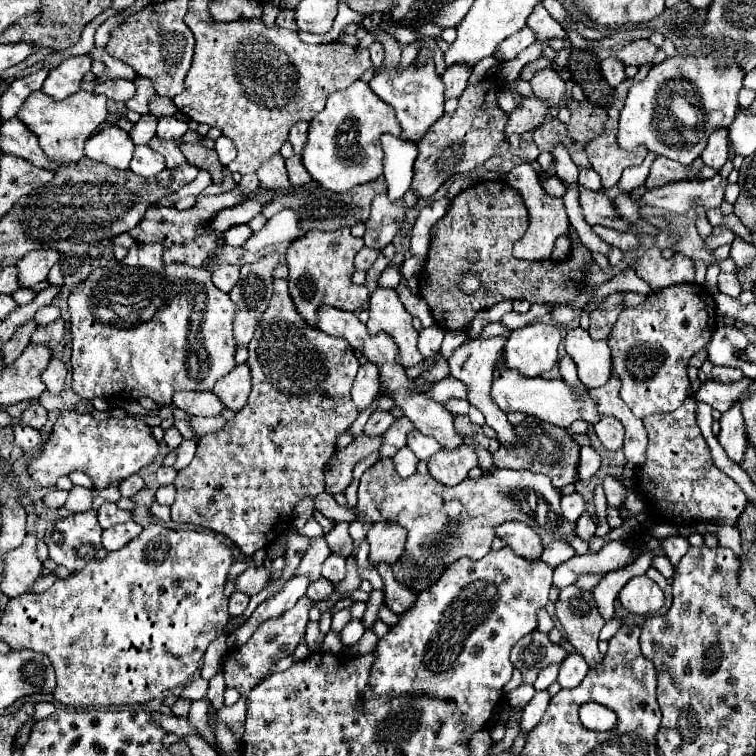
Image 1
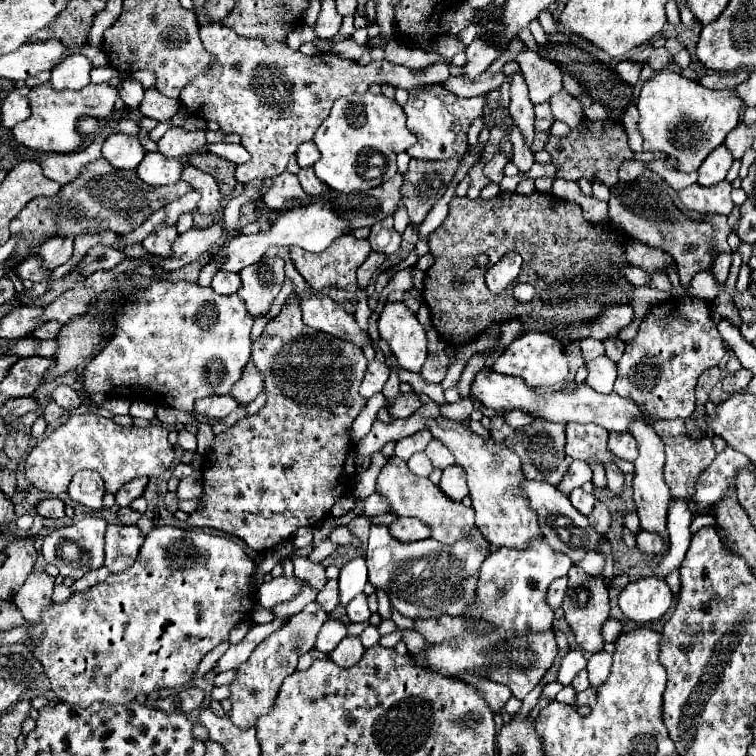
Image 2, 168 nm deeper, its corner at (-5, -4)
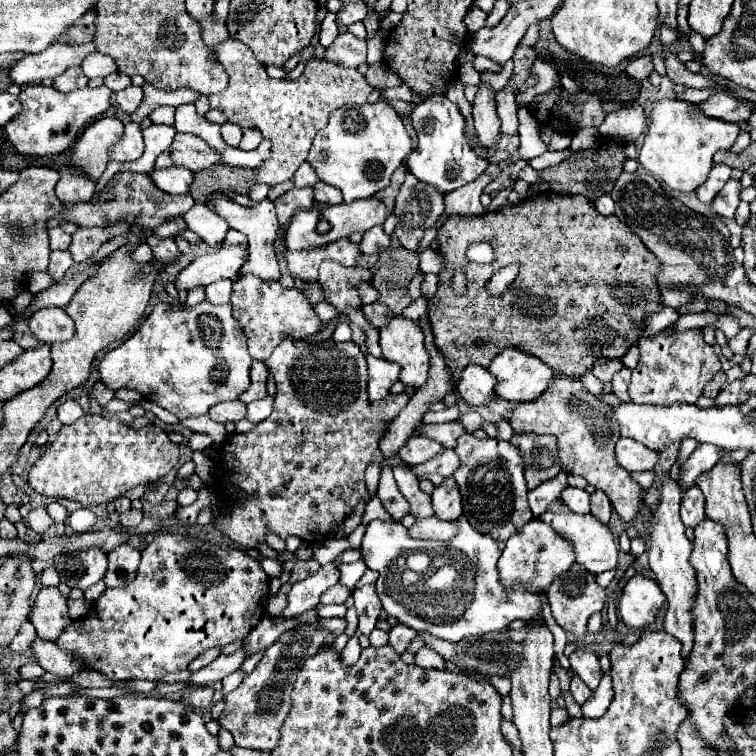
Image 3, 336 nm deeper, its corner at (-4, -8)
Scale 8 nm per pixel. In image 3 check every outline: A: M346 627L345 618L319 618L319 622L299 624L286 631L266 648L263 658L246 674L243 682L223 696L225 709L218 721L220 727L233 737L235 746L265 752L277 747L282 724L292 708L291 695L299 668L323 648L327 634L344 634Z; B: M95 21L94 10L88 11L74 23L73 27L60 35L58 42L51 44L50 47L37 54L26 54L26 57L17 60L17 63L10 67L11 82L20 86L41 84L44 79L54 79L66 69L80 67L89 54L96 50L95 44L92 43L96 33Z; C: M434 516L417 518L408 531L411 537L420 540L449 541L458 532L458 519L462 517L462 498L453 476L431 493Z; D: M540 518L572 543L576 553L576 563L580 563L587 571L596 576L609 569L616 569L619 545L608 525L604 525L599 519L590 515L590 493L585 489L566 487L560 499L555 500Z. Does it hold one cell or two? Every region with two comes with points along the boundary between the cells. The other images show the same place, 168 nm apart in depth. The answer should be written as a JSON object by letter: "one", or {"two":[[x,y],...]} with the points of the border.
{"A":"one","B":{"two":[[59,42],[69,44],[91,42]]},"C":{"two":[[433,516],[442,520],[457,520]]},"D":{"two":[[560,499],[574,512],[589,514]]}}

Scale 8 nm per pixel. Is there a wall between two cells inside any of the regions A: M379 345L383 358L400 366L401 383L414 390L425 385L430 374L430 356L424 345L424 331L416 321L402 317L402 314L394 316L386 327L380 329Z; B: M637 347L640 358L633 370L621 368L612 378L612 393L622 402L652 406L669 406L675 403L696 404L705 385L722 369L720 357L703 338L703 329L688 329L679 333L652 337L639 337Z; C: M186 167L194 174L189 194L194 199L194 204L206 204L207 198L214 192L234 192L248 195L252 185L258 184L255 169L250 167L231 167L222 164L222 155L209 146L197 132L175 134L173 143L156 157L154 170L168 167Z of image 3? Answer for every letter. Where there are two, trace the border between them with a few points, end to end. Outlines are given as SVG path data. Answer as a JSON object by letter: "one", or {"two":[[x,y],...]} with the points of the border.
{"A":"one","B":{"two":[[632,370],[627,387],[629,398],[632,401]]},"C":{"two":[[221,163],[212,164],[207,168],[198,170],[194,174]]}}

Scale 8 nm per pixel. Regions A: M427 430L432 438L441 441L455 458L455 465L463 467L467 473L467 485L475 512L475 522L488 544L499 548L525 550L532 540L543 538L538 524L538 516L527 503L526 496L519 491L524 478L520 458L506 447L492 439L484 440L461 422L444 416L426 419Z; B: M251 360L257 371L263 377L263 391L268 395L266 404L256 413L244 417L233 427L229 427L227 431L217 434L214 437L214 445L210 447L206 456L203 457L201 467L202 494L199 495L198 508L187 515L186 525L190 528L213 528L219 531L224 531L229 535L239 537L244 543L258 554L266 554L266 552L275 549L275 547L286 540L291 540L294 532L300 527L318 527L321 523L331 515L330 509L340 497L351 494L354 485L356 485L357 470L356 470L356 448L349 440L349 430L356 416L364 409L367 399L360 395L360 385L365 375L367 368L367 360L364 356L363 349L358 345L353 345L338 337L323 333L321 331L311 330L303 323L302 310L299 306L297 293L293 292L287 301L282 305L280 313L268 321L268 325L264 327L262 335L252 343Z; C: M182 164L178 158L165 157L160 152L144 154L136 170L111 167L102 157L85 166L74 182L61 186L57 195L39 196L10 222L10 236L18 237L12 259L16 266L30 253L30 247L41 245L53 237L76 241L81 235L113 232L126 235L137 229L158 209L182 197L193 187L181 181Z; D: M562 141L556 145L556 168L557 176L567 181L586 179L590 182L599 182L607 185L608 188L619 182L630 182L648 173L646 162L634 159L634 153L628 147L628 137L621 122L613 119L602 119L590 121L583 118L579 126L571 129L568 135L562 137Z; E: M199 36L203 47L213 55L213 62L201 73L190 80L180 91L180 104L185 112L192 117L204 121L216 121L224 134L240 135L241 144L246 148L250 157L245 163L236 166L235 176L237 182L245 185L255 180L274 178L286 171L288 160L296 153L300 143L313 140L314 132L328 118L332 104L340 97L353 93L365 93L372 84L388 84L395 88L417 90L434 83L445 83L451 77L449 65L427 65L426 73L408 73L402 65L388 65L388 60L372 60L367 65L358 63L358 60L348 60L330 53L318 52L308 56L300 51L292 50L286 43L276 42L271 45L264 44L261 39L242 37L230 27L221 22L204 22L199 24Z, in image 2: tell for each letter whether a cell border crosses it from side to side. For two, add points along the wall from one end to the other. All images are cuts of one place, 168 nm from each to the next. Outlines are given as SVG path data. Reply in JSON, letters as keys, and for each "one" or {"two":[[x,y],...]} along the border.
{"A":"one","B":"one","C":{"two":[[135,170],[135,173],[140,178],[152,185],[169,184],[180,180]]},"D":{"two":[[632,158],[625,159],[618,167],[617,179],[619,181]]},"E":"one"}

